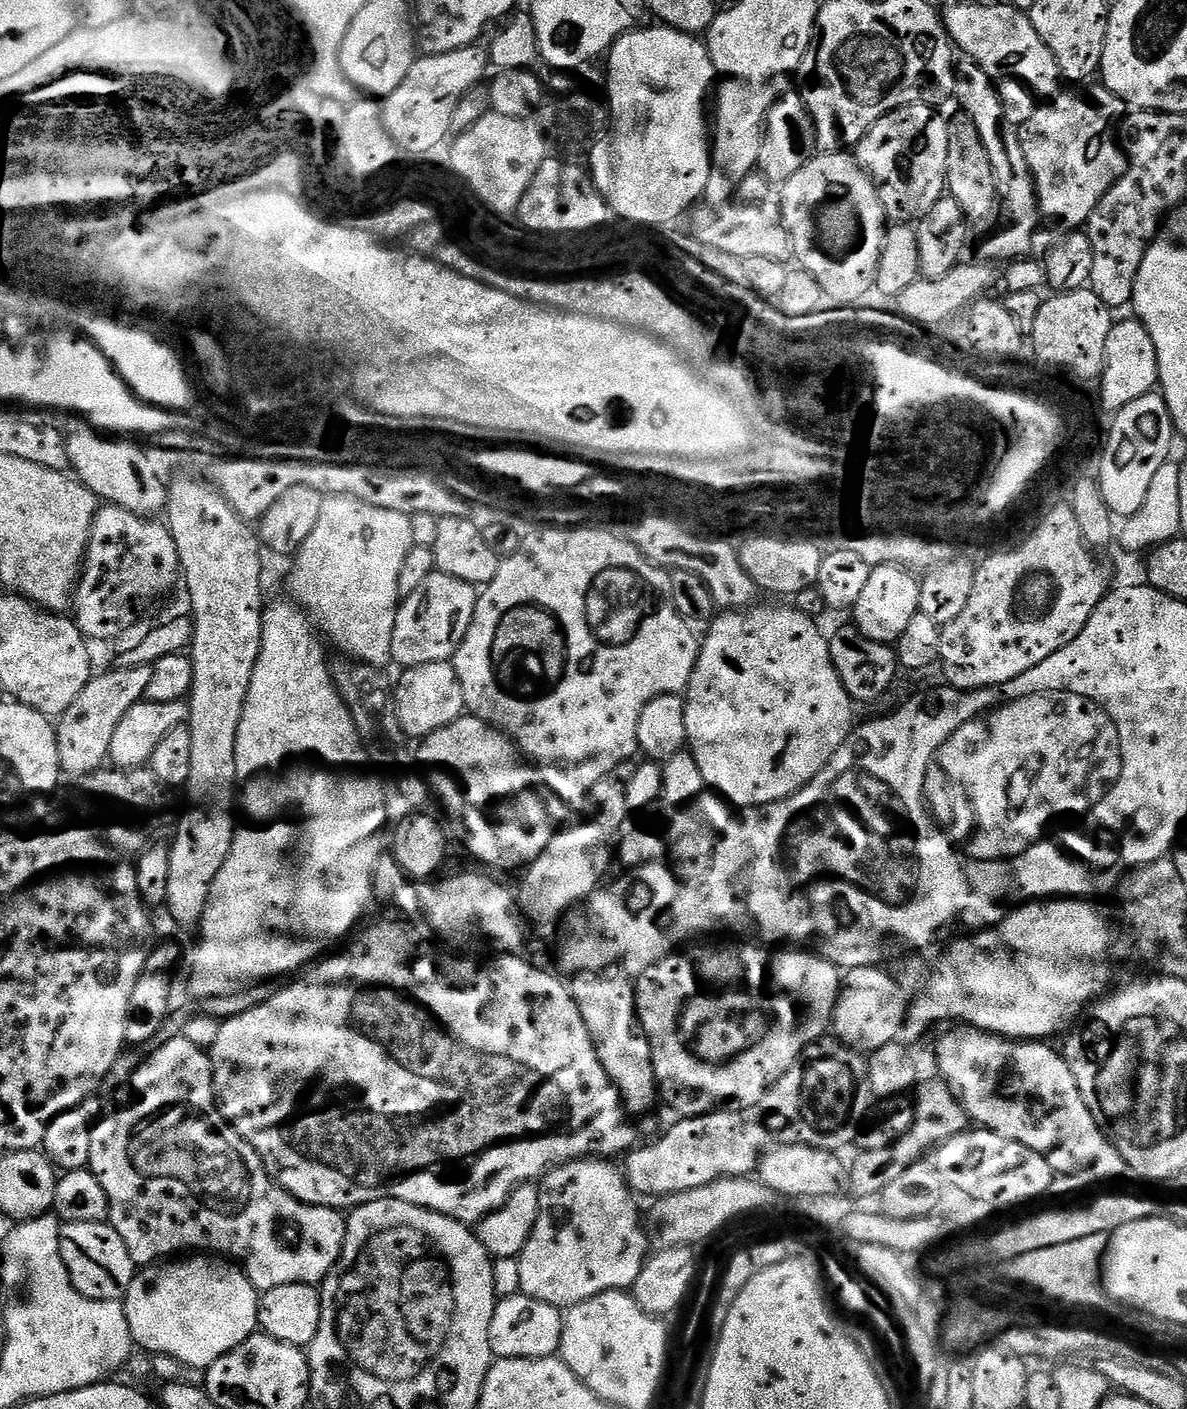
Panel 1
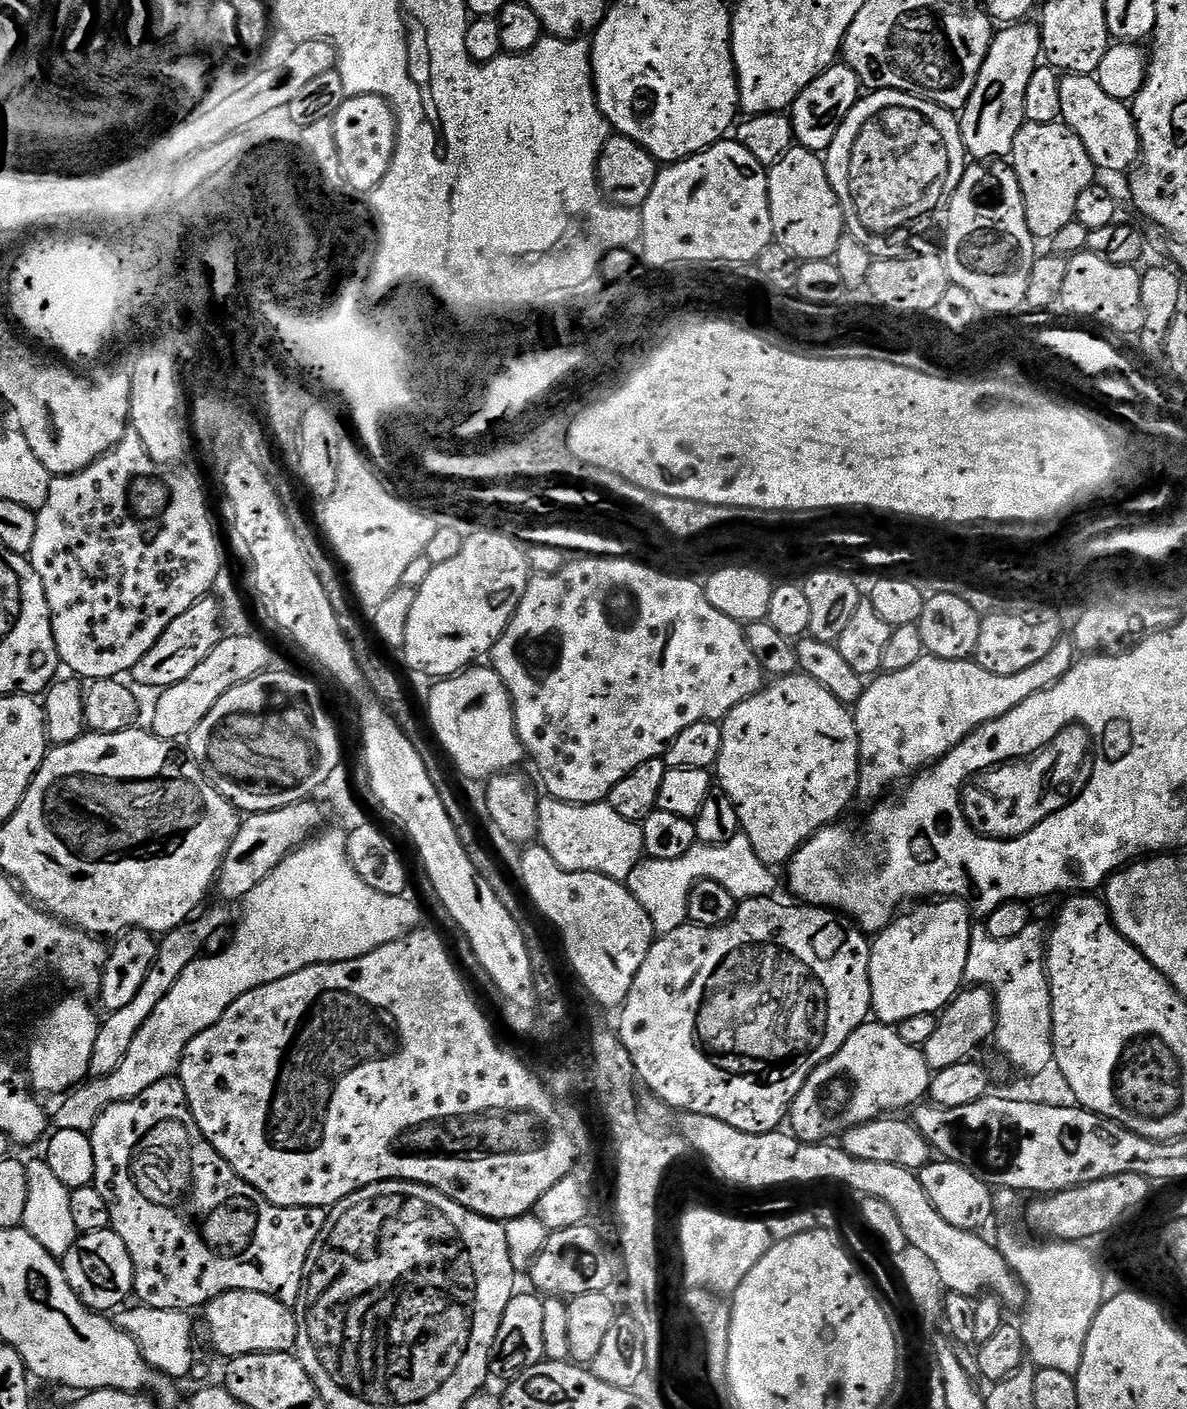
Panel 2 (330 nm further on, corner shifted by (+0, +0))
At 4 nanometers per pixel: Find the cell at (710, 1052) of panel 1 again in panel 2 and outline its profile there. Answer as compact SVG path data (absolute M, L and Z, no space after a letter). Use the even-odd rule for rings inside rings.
M767 896L741 900L737 903L732 918L725 924L702 926L686 922L678 930L653 940L650 954L646 954L646 962L642 962L642 970L638 970L634 986L630 986L630 994L619 1009L618 1033L634 1062L639 1083L643 1087L645 1084L662 1103L677 1108L680 1114L693 1112L718 1118L718 1122L726 1122L726 1126L734 1126L734 1130L750 1134L777 1131L783 1125L780 1124L783 1120L785 1123L794 1098L798 1098L798 1090L802 1090L806 1078L810 1078L812 1071L826 1058L833 1056L844 1045L846 1038L850 1038L850 1034L854 1034L854 1030L861 1028L869 1019L872 1012L870 990L872 950L869 937L861 932L849 917L833 909L791 903L779 904L776 898Z

